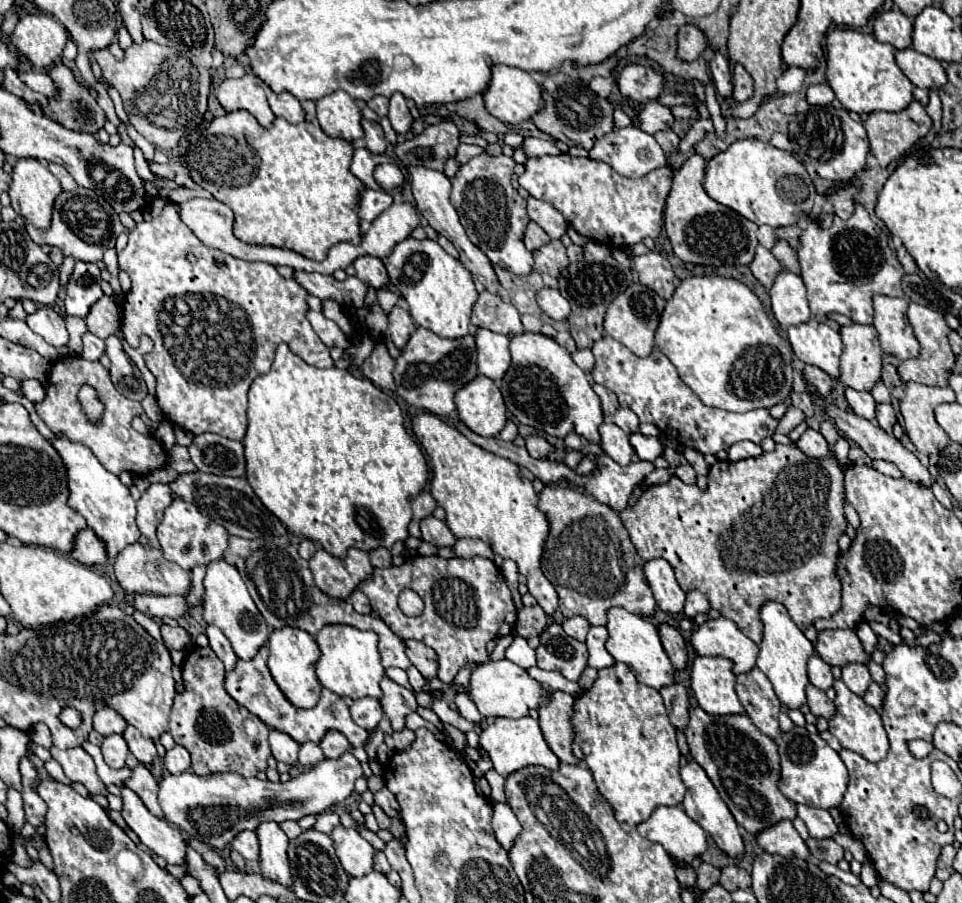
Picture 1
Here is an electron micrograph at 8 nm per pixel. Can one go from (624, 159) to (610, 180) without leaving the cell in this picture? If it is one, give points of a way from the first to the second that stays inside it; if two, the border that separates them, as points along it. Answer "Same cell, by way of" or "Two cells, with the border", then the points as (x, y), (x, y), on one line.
Two cells, with the border (589, 157), (593, 160), (606, 162), (611, 168), (614, 168), (619, 174), (627, 176), (627, 178), (640, 178), (657, 168), (668, 165)

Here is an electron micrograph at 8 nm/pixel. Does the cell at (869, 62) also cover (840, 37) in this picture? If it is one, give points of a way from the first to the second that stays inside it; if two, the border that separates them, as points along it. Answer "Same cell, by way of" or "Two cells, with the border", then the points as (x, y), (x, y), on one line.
Same cell, by way of (851, 46)

